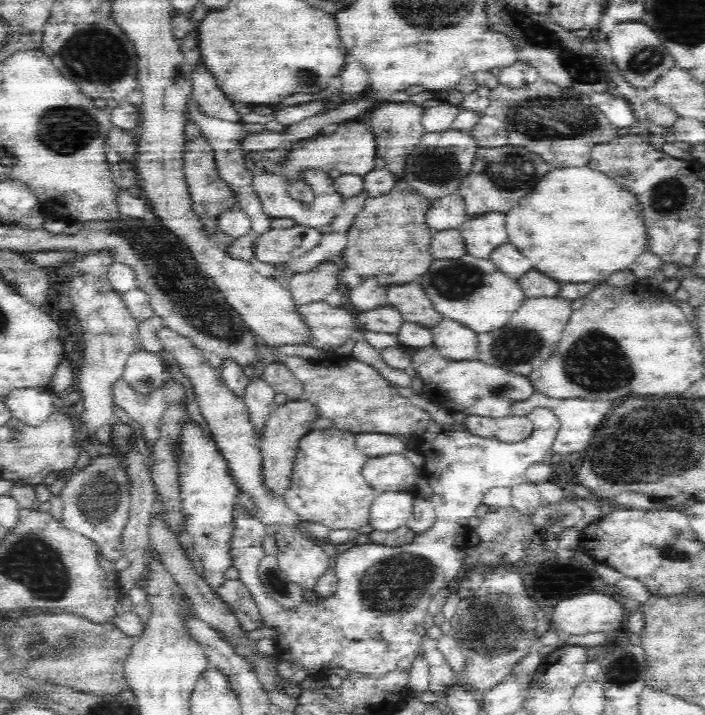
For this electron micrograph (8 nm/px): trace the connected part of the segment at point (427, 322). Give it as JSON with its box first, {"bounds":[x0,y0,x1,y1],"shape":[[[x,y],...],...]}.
{"bounds":[386,282,443,329],"shape":[[[416,282],[404,284],[404,286],[390,286],[386,288],[388,304],[398,308],[404,322],[419,324],[420,326],[431,329],[443,318],[436,312],[432,301],[426,296],[422,286]]]}

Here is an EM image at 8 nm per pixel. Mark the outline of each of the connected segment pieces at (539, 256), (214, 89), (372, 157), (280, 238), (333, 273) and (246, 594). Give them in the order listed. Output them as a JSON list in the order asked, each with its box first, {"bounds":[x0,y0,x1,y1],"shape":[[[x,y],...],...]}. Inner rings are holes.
[{"bounds":[505,168,648,284],"shape":[[[556,168],[548,172],[534,190],[506,214],[505,223],[508,240],[532,260],[534,270],[566,284],[607,281],[614,272],[630,268],[648,244],[647,228],[644,228],[634,194],[620,188],[606,174],[590,168]]]},{"bounds":[191,58,241,121],"shape":[[[201,58],[193,65],[191,79],[193,82],[192,98],[198,101],[206,114],[218,114],[230,121],[241,120],[233,102],[230,102],[224,92],[218,88],[216,78],[210,74],[208,65]]]},{"bounds":[286,121,377,177],"shape":[[[345,121],[339,123],[336,132],[321,136],[310,137],[295,143],[294,150],[287,156],[286,169],[289,176],[296,176],[298,172],[309,169],[324,169],[329,172],[337,169],[341,174],[357,174],[363,177],[366,173],[375,170],[377,140],[373,128],[369,123],[360,121]]]},{"bounds":[255,225,323,266],"shape":[[[294,225],[289,228],[270,229],[257,238],[255,248],[255,259],[260,263],[270,264],[272,266],[284,266],[288,261],[299,256],[304,256],[308,250],[312,250],[323,235],[318,229],[309,226]]]},{"bounds":[286,263,338,307],"shape":[[[322,263],[305,273],[294,274],[286,289],[294,301],[294,307],[310,302],[325,301],[330,292],[337,290],[338,268],[334,264]]]},{"bounds":[213,579,264,632],"shape":[[[226,579],[222,586],[213,590],[233,610],[247,632],[258,631],[264,627],[260,604],[244,580]]]}]

